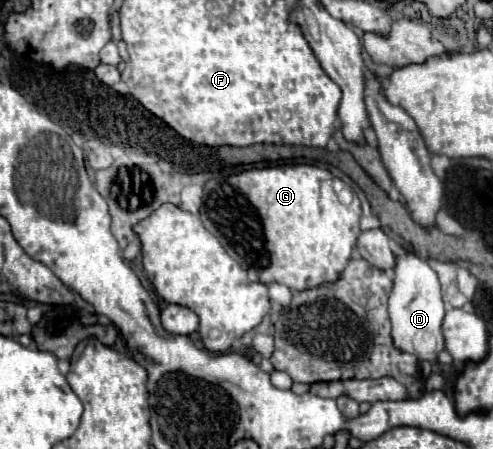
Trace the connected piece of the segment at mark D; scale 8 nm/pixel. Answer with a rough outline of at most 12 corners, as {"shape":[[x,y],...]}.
{"shape":[[398,256],[390,294],[394,346],[436,362],[444,300],[436,272]]}

